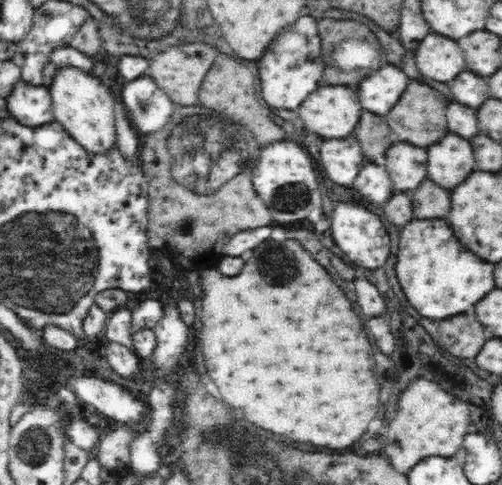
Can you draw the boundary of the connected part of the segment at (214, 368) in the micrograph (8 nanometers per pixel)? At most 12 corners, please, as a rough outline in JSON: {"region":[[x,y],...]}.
{"region":[[296,242],[200,269],[238,418],[348,448],[378,412],[350,300]]}

